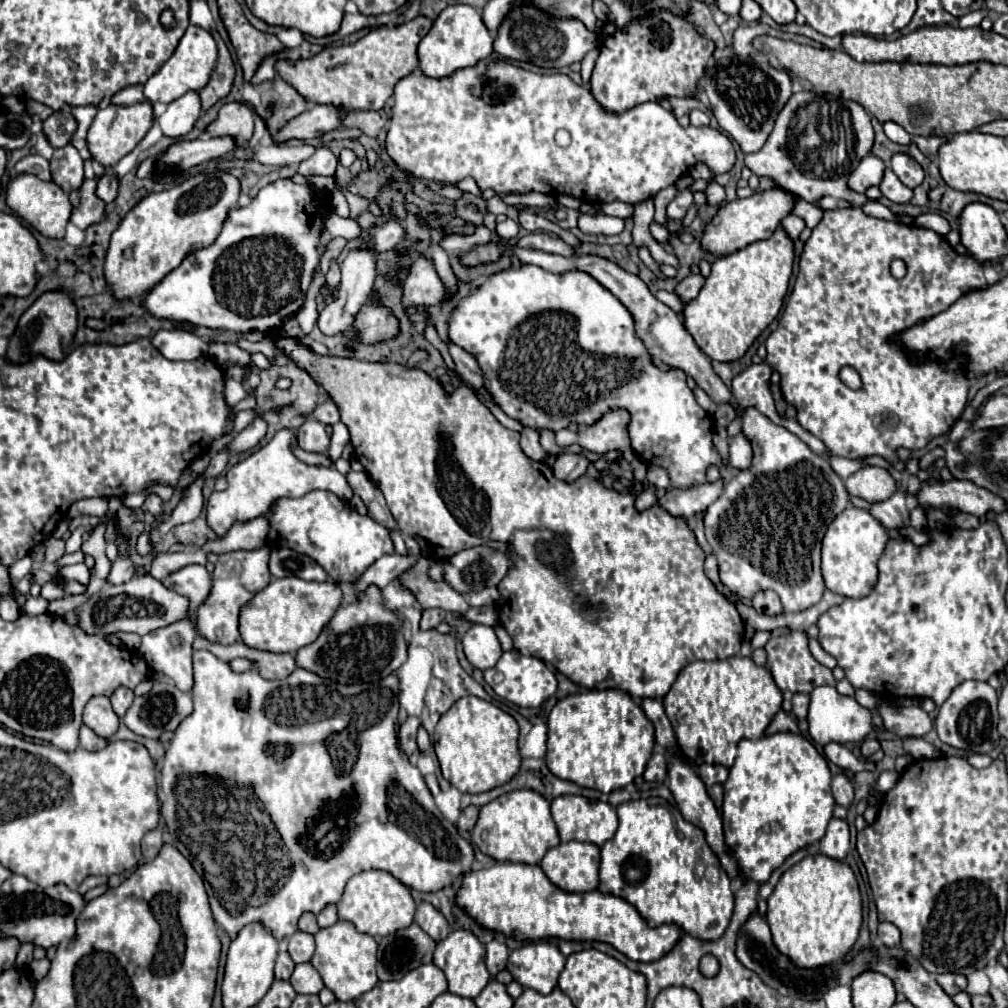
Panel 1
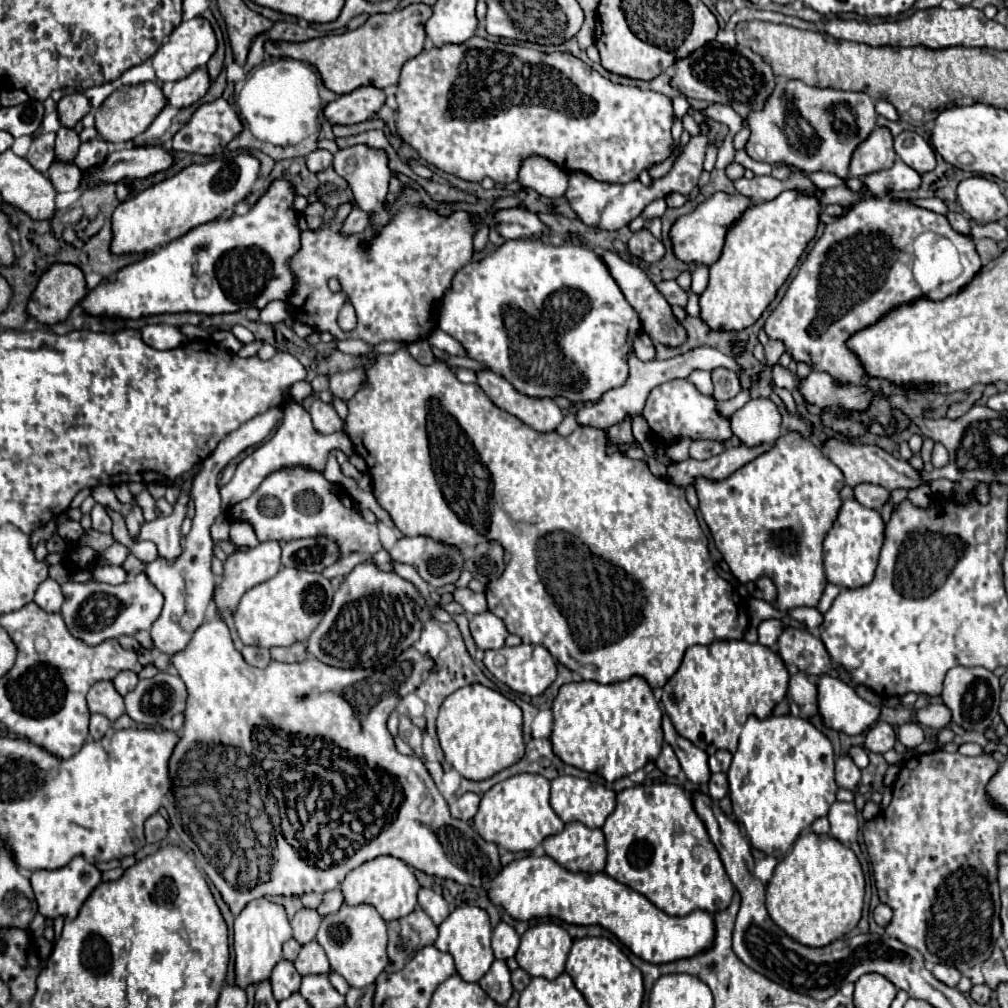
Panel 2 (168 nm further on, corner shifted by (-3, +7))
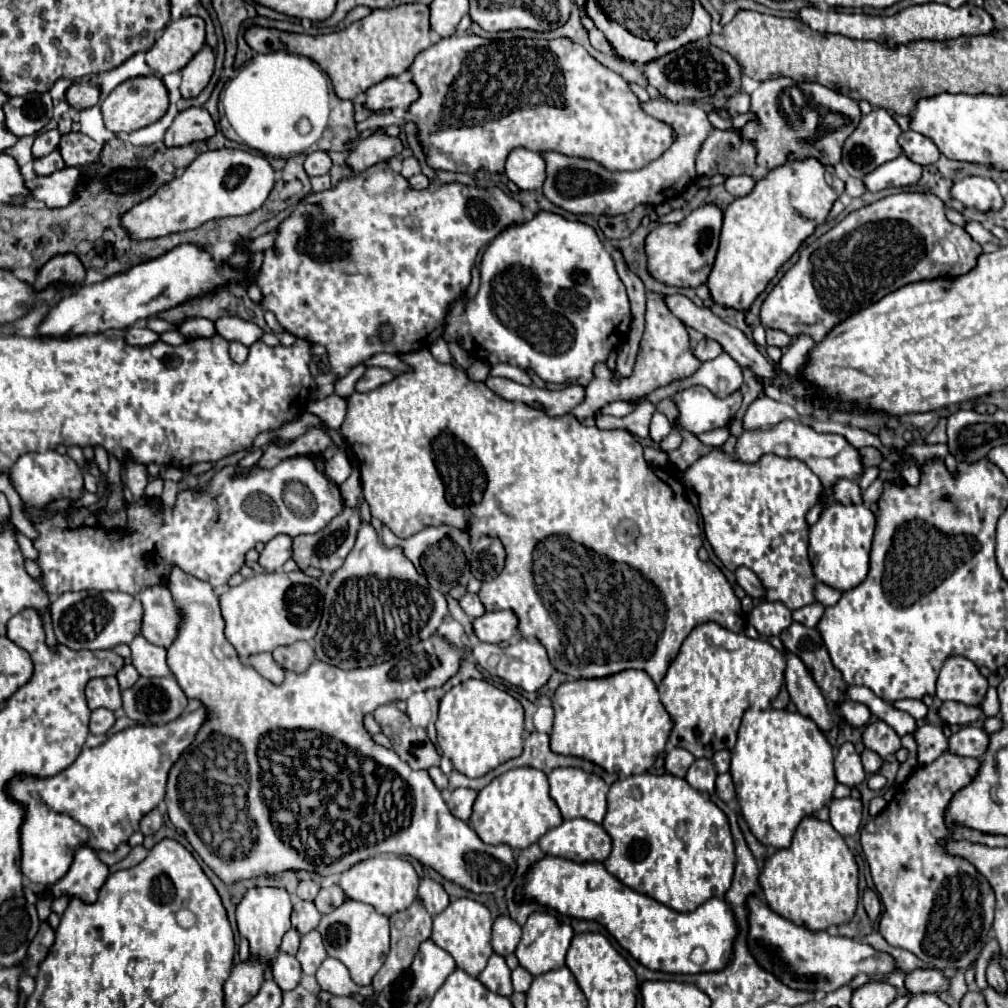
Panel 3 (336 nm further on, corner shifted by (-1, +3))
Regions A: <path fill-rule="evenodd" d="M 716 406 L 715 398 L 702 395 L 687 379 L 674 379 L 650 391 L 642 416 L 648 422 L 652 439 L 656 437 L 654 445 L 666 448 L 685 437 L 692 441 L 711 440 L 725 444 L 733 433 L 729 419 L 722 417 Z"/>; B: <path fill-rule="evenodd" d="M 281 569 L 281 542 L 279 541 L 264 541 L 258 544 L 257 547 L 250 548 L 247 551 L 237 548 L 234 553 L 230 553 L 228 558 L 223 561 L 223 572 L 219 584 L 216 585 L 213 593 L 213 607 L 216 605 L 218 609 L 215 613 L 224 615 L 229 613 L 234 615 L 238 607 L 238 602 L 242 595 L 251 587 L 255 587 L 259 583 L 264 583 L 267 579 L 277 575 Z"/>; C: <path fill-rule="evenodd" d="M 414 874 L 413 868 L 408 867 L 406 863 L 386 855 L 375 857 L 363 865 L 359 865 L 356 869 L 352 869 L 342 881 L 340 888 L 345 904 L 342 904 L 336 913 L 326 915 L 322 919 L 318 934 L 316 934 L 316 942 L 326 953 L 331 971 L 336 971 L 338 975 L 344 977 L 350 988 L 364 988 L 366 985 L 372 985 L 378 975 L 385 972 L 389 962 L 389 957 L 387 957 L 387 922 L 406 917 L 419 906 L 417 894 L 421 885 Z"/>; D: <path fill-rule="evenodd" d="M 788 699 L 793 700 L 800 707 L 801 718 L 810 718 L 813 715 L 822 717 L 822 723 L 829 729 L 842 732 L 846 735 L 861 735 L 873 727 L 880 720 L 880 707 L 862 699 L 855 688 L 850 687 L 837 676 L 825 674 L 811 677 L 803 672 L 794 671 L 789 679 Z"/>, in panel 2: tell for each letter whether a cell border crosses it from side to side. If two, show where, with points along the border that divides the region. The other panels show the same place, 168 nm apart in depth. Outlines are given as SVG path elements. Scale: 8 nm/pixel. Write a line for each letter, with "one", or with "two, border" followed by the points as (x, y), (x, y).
A: one
B: one
C: two, border (345, 904), (350, 906), (363, 903), (369, 904), (386, 922)
D: two, border (816, 679), (814, 683), (816, 687), (817, 713)

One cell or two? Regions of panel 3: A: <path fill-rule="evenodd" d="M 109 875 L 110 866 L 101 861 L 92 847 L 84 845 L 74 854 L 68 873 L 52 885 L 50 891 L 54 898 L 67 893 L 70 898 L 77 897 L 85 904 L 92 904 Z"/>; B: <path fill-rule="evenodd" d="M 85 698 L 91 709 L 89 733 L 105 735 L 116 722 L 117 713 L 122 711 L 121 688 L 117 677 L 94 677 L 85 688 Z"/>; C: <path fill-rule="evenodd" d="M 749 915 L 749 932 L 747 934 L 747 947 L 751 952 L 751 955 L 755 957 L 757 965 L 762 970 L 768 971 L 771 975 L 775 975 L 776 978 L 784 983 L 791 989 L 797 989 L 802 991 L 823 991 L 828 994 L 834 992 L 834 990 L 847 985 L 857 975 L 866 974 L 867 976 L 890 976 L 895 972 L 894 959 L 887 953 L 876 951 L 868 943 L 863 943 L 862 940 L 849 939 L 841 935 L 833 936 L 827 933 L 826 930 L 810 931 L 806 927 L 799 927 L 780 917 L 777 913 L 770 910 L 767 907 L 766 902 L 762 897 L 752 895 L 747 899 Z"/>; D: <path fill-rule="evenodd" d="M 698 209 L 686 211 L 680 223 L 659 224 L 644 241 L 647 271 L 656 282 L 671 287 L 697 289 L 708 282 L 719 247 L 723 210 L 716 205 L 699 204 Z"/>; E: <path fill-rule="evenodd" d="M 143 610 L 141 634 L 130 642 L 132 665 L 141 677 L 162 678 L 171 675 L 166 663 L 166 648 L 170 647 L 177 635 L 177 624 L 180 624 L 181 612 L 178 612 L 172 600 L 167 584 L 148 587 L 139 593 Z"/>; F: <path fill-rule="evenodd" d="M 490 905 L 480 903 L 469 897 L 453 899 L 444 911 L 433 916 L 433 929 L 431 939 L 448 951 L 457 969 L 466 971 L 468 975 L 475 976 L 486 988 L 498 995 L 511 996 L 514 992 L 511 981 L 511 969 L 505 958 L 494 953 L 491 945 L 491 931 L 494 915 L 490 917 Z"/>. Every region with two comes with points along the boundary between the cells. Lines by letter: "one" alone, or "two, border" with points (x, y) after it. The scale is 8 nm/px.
A: one
B: two, border (91, 710), (104, 706), (116, 713)
C: one
D: one
E: two, border (141, 633), (149, 642), (165, 648)
F: two, border (494, 953), (487, 960), (487, 963), (477, 977)

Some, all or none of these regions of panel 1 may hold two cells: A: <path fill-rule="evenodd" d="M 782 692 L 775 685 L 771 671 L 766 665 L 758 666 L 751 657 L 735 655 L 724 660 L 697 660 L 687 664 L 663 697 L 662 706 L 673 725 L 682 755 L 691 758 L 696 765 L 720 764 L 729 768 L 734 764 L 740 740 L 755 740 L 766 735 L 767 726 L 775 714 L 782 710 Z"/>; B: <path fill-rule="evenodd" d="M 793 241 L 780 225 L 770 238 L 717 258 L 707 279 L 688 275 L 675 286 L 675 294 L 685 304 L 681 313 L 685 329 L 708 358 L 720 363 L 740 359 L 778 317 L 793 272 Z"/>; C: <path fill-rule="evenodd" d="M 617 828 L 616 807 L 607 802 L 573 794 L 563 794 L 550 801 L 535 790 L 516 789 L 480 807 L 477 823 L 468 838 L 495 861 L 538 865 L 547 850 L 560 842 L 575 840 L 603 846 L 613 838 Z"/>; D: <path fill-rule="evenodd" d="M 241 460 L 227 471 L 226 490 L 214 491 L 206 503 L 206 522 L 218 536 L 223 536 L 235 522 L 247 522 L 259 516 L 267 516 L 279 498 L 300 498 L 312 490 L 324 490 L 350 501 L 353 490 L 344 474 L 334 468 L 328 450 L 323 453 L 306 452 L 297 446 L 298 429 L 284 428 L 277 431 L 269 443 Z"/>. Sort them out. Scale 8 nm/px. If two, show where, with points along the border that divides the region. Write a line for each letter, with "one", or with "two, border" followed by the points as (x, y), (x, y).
A: one
B: two, border (706, 279), (698, 293), (686, 305)
C: two, border (550, 801), (549, 810), (560, 841)
D: two, border (296, 446), (291, 449), (301, 460), (308, 464), (333, 465)

